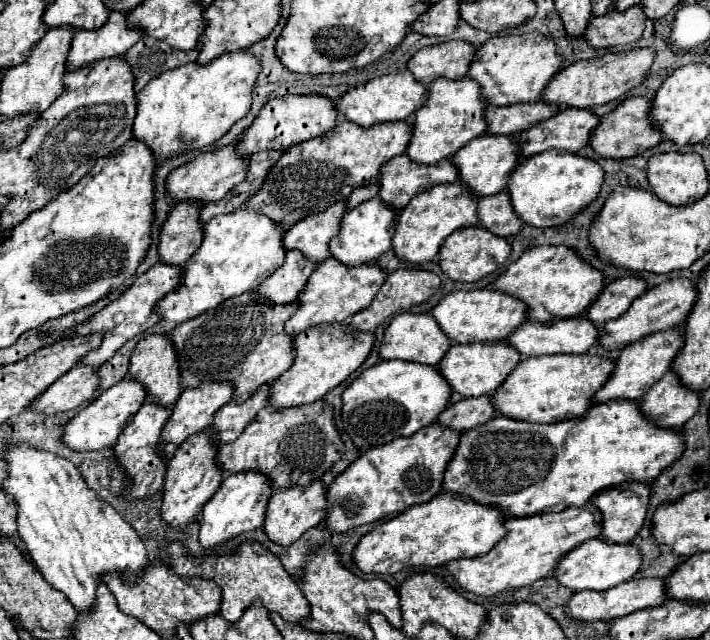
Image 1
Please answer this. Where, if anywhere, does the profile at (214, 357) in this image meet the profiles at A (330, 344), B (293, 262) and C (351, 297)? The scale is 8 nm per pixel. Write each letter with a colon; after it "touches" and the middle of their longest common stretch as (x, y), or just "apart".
A: touches (291, 362)
B: touches (270, 301)
C: touches (288, 319)

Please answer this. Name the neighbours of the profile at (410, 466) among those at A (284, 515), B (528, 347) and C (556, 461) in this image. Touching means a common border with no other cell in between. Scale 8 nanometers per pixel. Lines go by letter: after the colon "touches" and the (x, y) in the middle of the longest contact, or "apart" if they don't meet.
A: touches (325, 505)
B: apart
C: touches (448, 461)

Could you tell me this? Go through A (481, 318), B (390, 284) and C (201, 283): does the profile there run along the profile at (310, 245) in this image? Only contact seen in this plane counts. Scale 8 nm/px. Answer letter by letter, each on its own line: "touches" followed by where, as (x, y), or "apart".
A: apart
B: apart
C: touches (282, 243)

